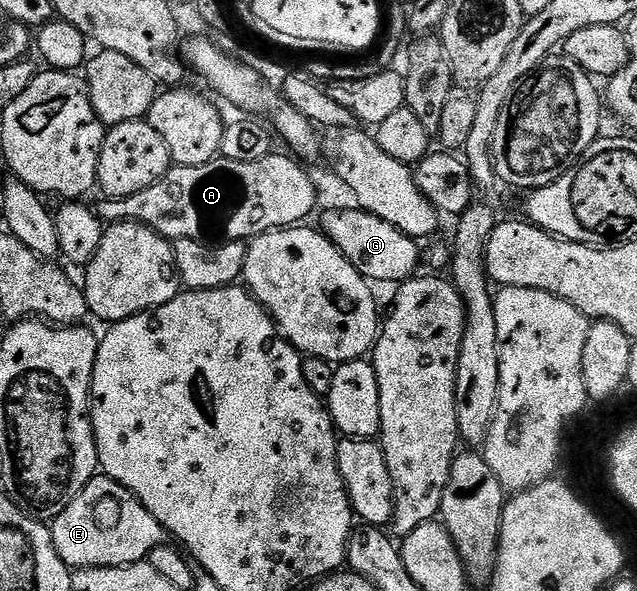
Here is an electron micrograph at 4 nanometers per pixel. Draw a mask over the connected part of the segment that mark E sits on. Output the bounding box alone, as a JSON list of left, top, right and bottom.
[51,475,167,569]

